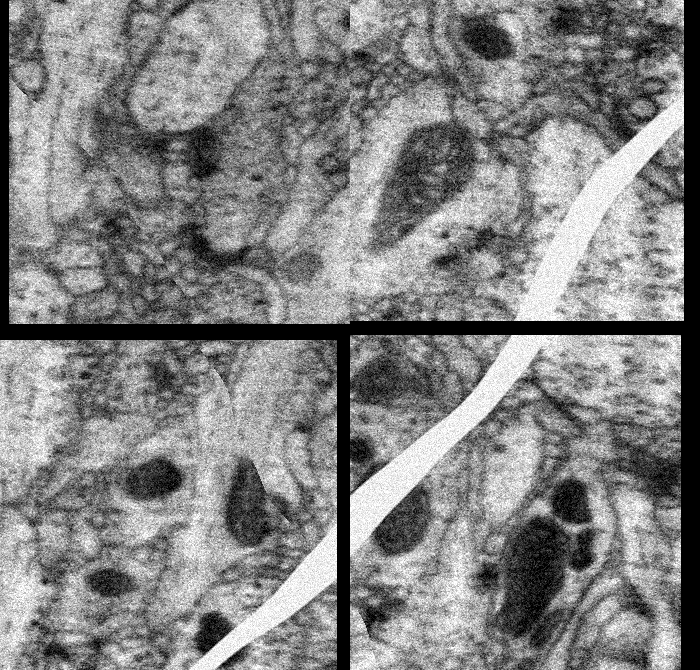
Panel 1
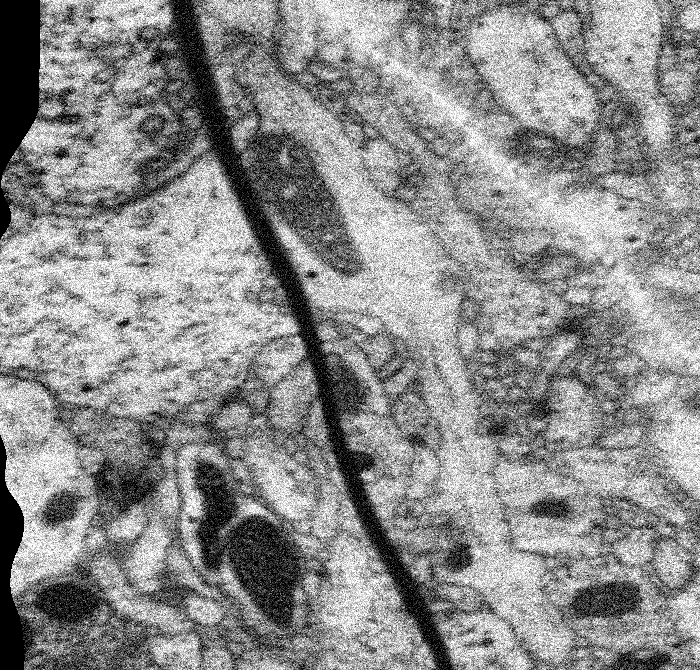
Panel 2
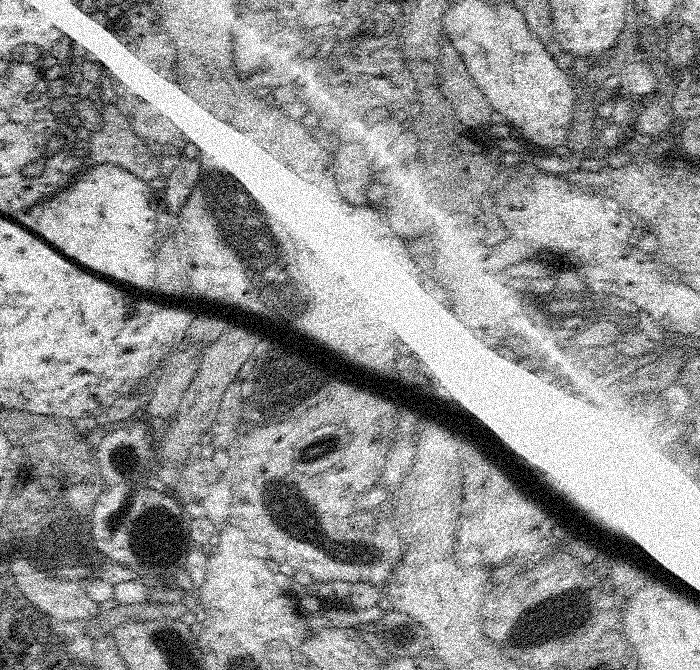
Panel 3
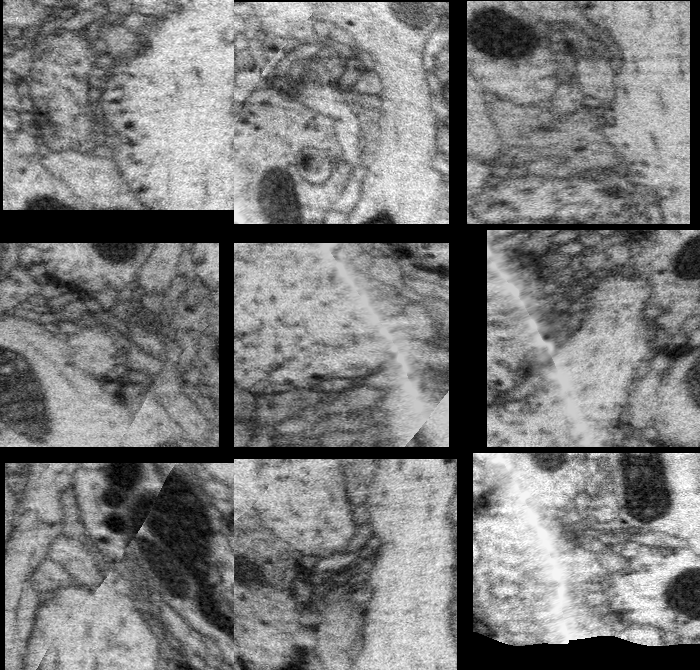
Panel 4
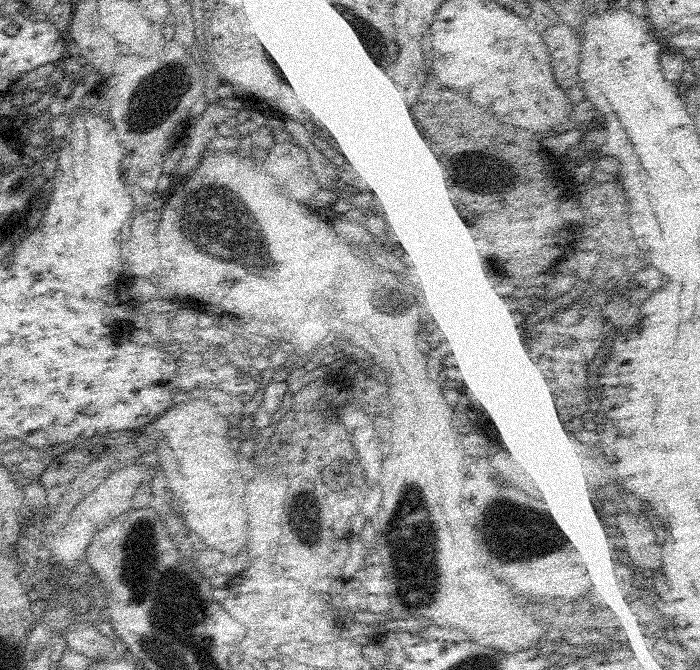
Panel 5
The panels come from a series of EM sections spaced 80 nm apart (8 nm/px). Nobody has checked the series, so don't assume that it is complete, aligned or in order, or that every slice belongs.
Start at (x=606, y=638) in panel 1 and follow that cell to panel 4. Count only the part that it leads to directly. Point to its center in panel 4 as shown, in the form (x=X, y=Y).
(x=51, y=574)

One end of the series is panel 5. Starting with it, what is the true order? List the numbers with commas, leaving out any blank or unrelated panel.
5, 4, 1, 2, 3

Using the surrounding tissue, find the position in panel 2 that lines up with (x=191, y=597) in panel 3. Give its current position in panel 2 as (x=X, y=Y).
(x=304, y=617)

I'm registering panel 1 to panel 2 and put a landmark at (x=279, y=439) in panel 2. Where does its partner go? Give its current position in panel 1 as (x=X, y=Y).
(x=502, y=433)

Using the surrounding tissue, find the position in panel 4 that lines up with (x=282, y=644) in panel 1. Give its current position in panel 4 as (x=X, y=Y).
(x=638, y=588)

